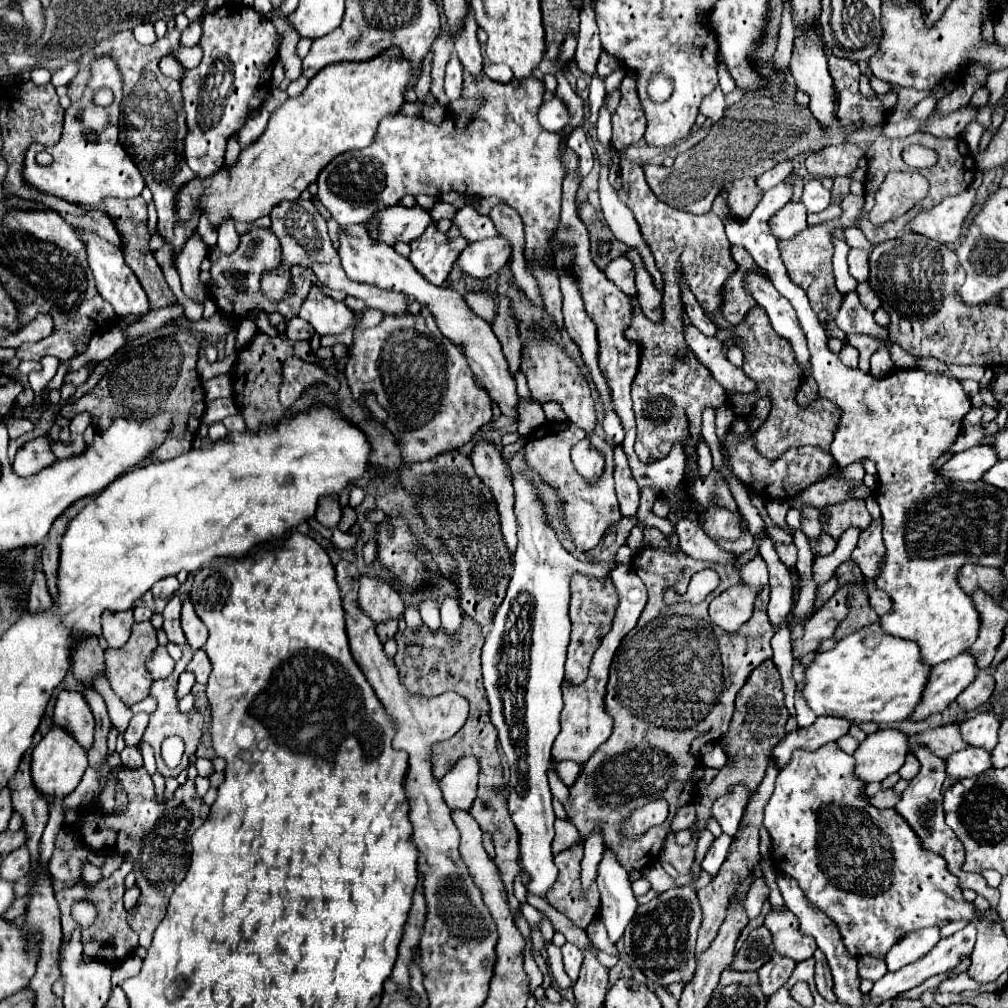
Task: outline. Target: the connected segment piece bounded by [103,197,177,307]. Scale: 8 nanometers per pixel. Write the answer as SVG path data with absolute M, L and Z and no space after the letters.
M133 197L129 201L121 201L121 199L109 199L109 201L103 201L105 203L105 209L109 213L109 217L115 221L115 225L121 229L121 235L123 235L123 253L125 253L125 259L127 259L127 265L133 269L133 273L137 275L137 279L141 279L141 285L149 297L149 303L151 307L169 307L169 305L175 305L177 299L175 295L171 293L165 277L163 277L163 271L161 267L157 265L153 253L149 251L149 229L147 229L147 203L141 199L141 197Z

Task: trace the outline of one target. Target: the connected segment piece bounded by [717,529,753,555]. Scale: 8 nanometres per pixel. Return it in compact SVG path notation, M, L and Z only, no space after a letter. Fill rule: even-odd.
M743 529L743 535L741 535L741 539L737 539L737 541L717 541L725 551L731 551L731 553L735 553L735 555L741 555L741 553L745 553L745 551L749 551L751 547L753 547L753 535L747 531L747 529Z

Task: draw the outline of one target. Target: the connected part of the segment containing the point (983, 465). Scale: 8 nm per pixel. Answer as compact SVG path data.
M977 445L967 451L955 453L943 467L941 475L951 481L977 481L999 461L993 445Z

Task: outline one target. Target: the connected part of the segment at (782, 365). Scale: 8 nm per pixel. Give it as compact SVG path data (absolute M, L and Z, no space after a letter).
M761 307L751 309L747 313L747 317L735 327L735 333L739 337L743 337L743 341L745 341L745 349L743 349L743 353L745 353L745 363L743 363L745 375L749 379L753 379L755 383L763 383L761 395L757 395L757 397L751 395L751 399L741 397L741 409L751 409L755 405L755 401L763 395L771 395L771 405L773 405L767 421L759 427L757 435L755 435L757 451L763 453L763 457L767 457L767 459L777 459L789 447L817 445L817 447L829 449L829 441L833 441L831 439L833 429L837 427L837 407L831 401L825 401L821 397L815 399L805 409L795 403L795 391L805 377L801 377L801 373L797 373L793 349L783 337L779 337L773 331L765 309L761 309Z

